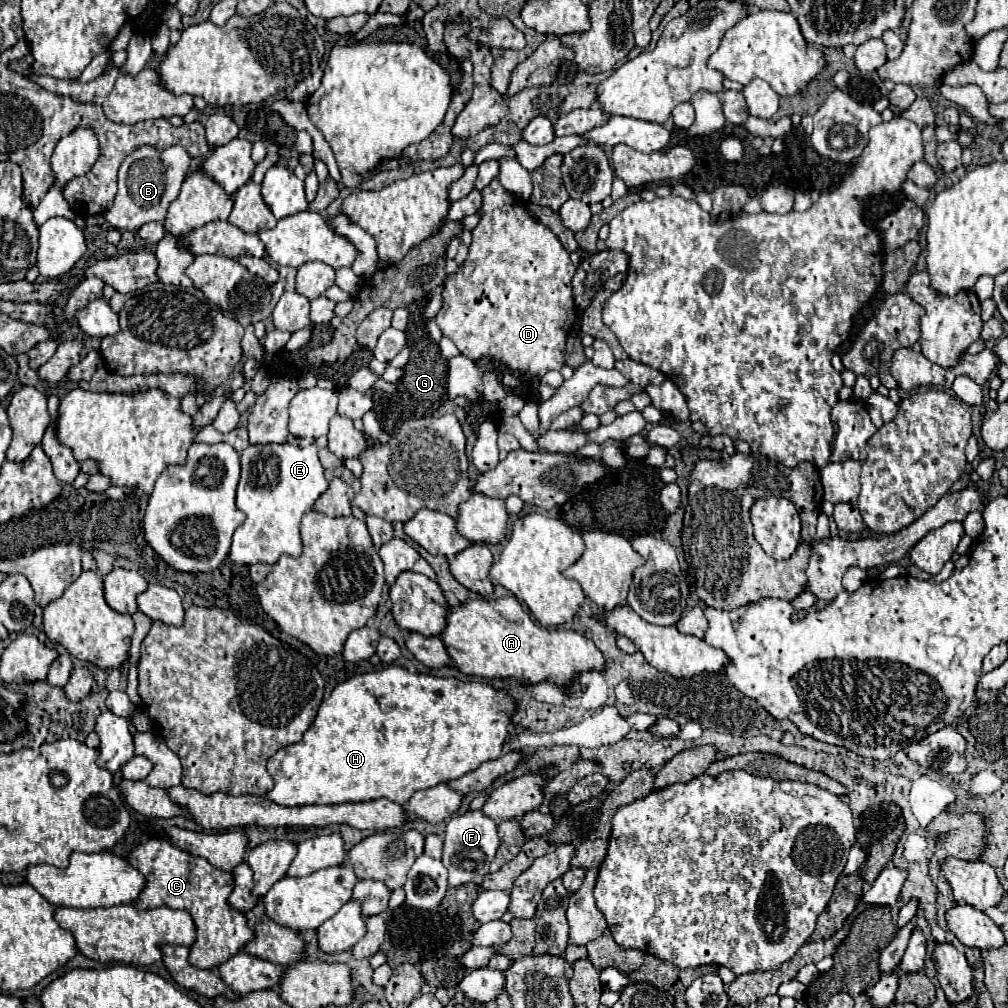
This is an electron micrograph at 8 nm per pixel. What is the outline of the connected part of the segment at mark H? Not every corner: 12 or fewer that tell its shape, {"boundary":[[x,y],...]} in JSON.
{"boundary":[[354,675],[266,761],[286,807],[388,797],[498,759],[478,681]]}

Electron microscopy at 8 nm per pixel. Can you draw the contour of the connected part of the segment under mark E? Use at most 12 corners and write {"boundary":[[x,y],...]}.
{"boundary":[[318,447],[240,455],[236,565],[300,557],[328,489]]}

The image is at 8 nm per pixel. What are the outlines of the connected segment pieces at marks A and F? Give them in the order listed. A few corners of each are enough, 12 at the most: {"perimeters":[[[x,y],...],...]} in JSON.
{"perimeters":[[[514,595],[450,609],[440,637],[472,677],[568,687],[604,655],[540,627]],[[482,811],[446,823],[450,887],[478,883],[500,845]]]}

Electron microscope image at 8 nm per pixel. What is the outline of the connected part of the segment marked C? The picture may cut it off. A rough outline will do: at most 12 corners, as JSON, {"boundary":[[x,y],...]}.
{"boundary":[[166,839],[126,861],[146,885],[138,909],[184,909],[188,963],[214,969],[252,931],[230,909],[232,875]]}

